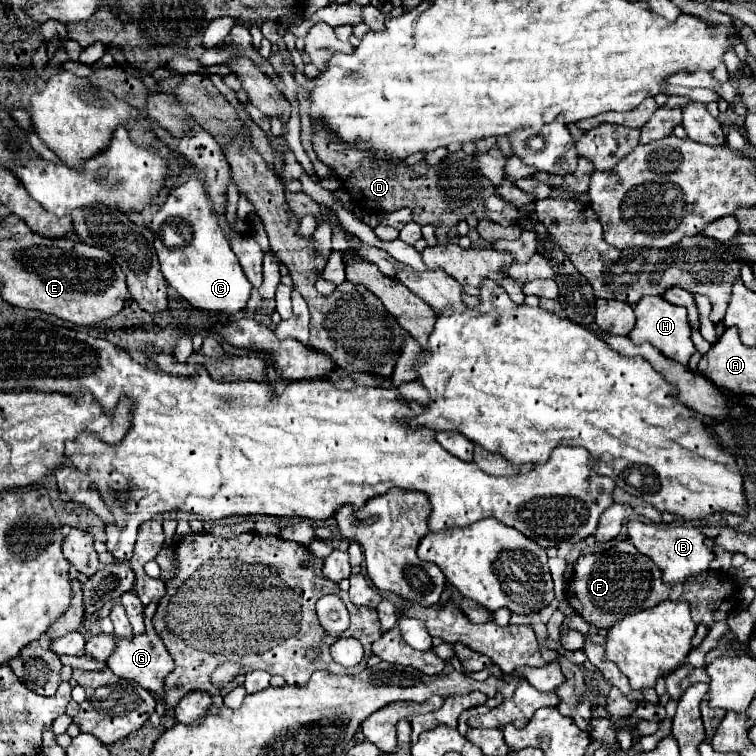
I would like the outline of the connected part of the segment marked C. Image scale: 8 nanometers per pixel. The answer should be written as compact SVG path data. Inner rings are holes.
M200 172L190 174L186 182L182 182L178 188L170 192L166 202L158 208L152 220L152 230L156 234L156 254L160 260L160 270L164 272L164 278L168 284L178 290L182 298L190 302L194 308L210 310L210 312L226 312L226 314L236 314L246 306L250 300L250 290L252 284L244 276L236 254L232 252L226 234L222 232L222 226L218 224L218 218L214 216L212 210L212 200L208 196L204 178ZM168 222L190 222L192 224L192 242L180 248L166 248L164 242L160 240L162 226Z

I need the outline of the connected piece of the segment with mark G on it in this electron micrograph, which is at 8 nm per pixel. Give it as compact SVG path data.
M148 620L148 634L142 636L132 636L132 638L117 638L116 648L110 654L110 658L106 660L106 666L120 678L126 680L134 680L140 686L144 686L150 692L158 692L162 696L162 688L164 688L164 676L168 672L172 672L172 658L168 654L168 650L164 648L164 642L160 640L160 636L156 636L152 622Z

